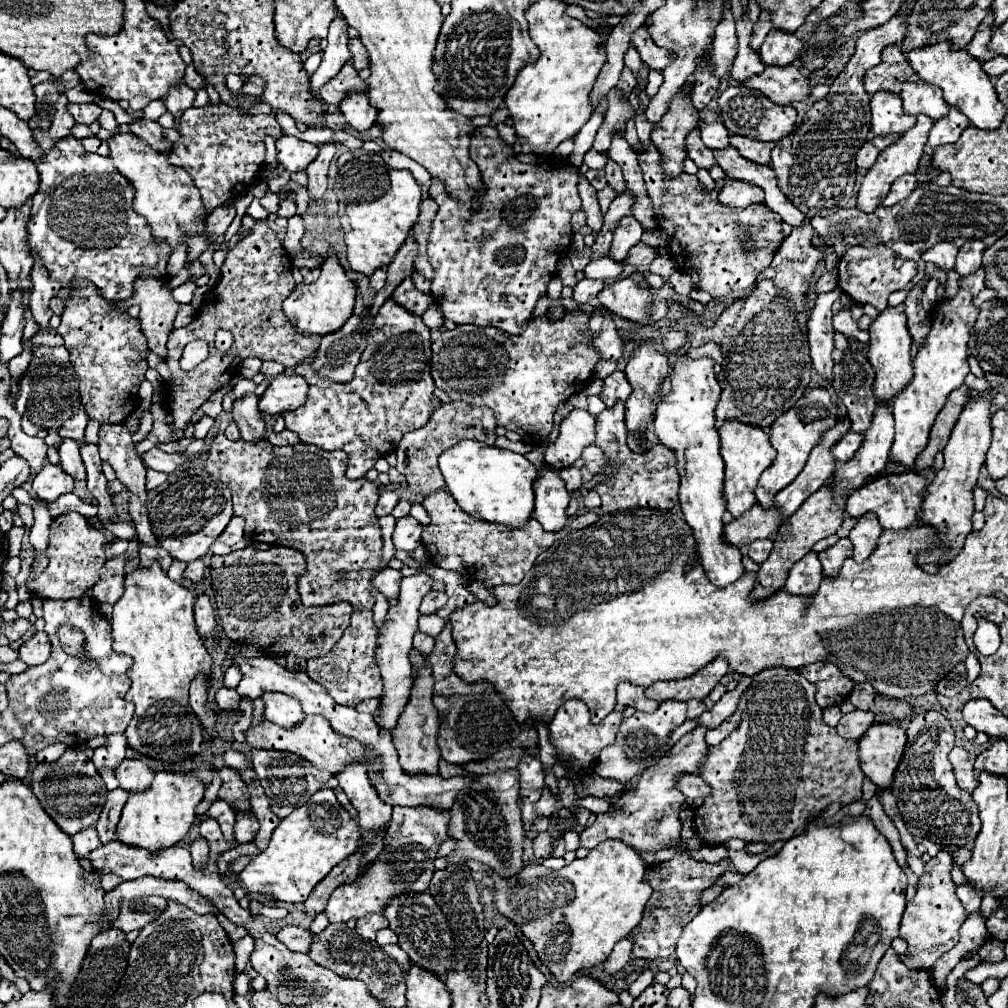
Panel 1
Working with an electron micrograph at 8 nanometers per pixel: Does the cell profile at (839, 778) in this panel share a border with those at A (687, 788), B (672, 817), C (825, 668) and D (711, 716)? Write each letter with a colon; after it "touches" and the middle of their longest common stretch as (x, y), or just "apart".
A: touches (705, 785)
B: touches (702, 759)
C: touches (813, 685)
D: touches (742, 693)

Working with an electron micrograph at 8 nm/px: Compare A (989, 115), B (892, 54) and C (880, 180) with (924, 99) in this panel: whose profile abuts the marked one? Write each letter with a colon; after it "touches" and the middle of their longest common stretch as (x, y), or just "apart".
A: touches (937, 87)
B: touches (907, 80)
C: touches (927, 115)

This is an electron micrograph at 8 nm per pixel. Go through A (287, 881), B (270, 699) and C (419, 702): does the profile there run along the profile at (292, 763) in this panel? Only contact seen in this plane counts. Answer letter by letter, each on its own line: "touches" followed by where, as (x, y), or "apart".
A: touches (303, 804)
B: apart
C: apart

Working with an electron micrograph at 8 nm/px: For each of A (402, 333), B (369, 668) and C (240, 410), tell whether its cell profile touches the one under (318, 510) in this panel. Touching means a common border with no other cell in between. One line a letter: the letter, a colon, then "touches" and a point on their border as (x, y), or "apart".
A: touches (333, 450)
B: touches (362, 608)
C: touches (251, 442)

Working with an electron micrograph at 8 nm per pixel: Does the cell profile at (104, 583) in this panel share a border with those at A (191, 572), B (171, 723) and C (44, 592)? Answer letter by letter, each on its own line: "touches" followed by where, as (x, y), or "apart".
A: apart
B: touches (123, 590)
C: touches (99, 574)

